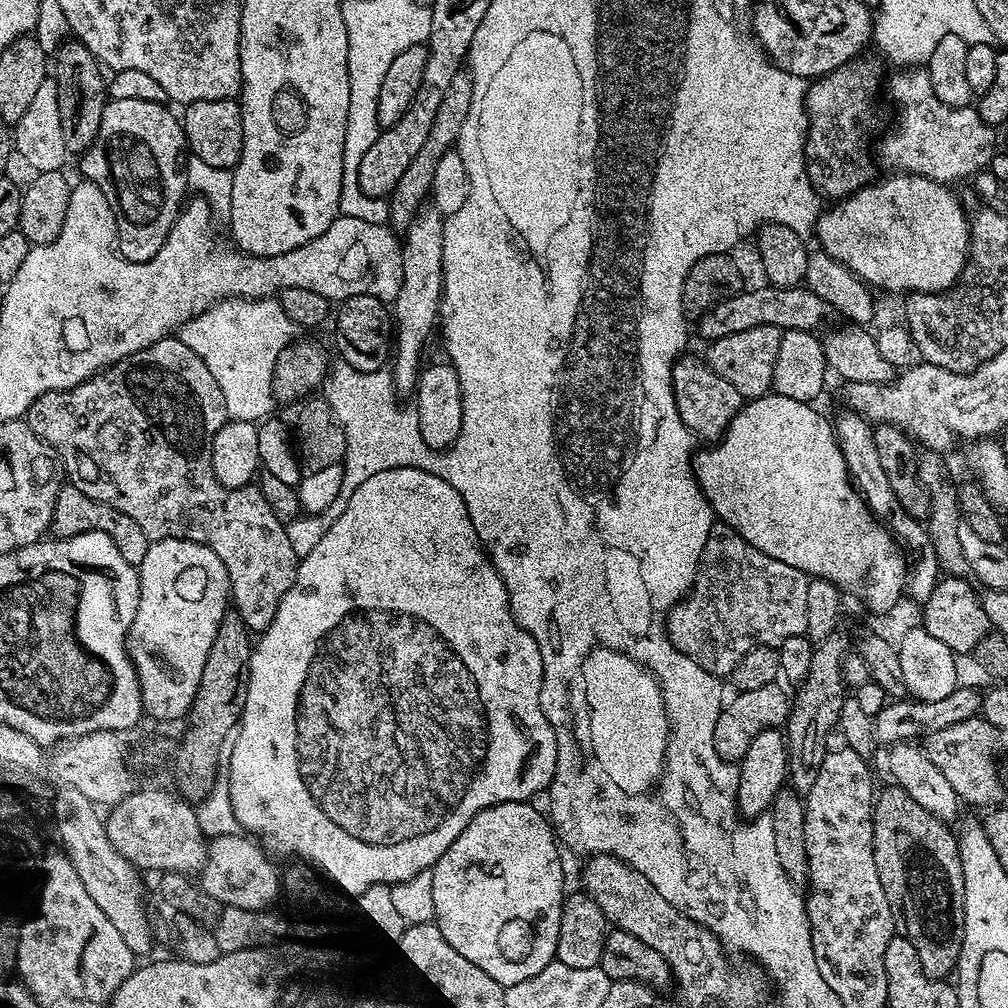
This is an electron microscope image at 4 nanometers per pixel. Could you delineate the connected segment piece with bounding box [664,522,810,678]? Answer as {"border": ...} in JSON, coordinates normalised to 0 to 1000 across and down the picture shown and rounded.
{"border":[[[717,518],[707,519],[694,552],[690,576],[682,592],[663,606],[663,614],[659,616],[663,636],[677,649],[681,649],[681,653],[692,657],[696,665],[712,673],[725,672],[733,655],[748,640],[772,641],[780,637],[780,633],[799,630],[800,581],[803,574],[801,567],[780,562],[780,558],[772,558],[772,554],[764,554],[764,550],[756,550],[756,546],[741,540],[738,533],[731,532],[729,524]]]}

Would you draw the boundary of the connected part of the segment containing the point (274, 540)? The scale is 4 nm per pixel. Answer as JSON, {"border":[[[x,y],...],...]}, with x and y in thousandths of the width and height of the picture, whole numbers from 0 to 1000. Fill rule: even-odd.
{"border":[[[164,335],[155,341],[150,341],[145,347],[141,347],[138,351],[139,357],[148,357],[148,361],[131,361],[135,359],[128,359],[127,357],[119,357],[116,361],[109,361],[106,365],[88,372],[86,377],[80,379],[80,381],[74,381],[72,385],[66,386],[62,389],[47,389],[42,391],[34,400],[30,403],[26,414],[26,420],[30,424],[36,425],[36,429],[49,440],[52,444],[57,444],[60,447],[60,452],[63,455],[63,464],[67,467],[67,472],[69,475],[70,483],[81,486],[81,490],[89,490],[89,494],[93,494],[97,498],[101,498],[105,502],[113,502],[113,506],[117,506],[121,510],[125,510],[125,514],[133,514],[133,518],[137,518],[137,522],[141,522],[141,526],[147,531],[148,537],[154,538],[157,536],[188,536],[193,540],[199,540],[204,542],[208,546],[212,546],[212,550],[216,550],[216,554],[220,554],[220,558],[224,562],[226,566],[226,578],[228,580],[228,591],[232,596],[232,607],[233,610],[240,613],[240,617],[246,622],[247,628],[250,629],[260,629],[263,627],[267,621],[272,617],[272,613],[276,609],[276,601],[280,597],[282,590],[288,585],[288,581],[292,576],[294,576],[294,565],[296,563],[296,553],[294,552],[291,543],[288,540],[288,534],[285,533],[285,526],[283,524],[283,519],[277,517],[276,514],[272,512],[272,508],[268,504],[268,500],[265,498],[264,494],[261,492],[257,483],[247,482],[244,484],[223,484],[217,476],[214,475],[212,466],[210,465],[210,436],[216,431],[216,427],[220,427],[220,423],[225,421],[228,414],[226,408],[224,407],[224,395],[220,395],[220,387],[216,387],[216,379],[212,379],[212,371],[208,371],[208,367],[204,367],[204,359],[200,359],[200,355],[196,355],[196,351],[192,351],[192,347],[188,347],[188,343],[185,343],[178,337],[178,335]]]}

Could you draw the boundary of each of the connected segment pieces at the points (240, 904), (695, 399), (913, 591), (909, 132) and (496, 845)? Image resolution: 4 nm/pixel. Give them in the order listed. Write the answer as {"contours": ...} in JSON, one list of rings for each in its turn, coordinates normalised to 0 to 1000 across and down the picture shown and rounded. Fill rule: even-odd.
{"contours":[[[[240,827],[220,828],[206,838],[206,849],[198,864],[198,879],[223,900],[236,902],[265,902],[280,883],[278,867],[266,853],[263,842],[251,832]]],[[[679,351],[667,363],[667,389],[671,392],[671,406],[677,419],[687,428],[688,434],[694,433],[698,438],[710,438],[722,428],[724,419],[734,410],[740,394],[732,391],[720,375],[712,375],[697,356]]],[[[837,407],[830,417],[827,417],[829,439],[833,441],[833,448],[841,463],[841,471],[853,490],[861,498],[862,504],[870,513],[878,514],[886,507],[883,527],[892,543],[899,549],[899,587],[910,597],[923,593],[930,575],[934,574],[935,564],[931,554],[927,550],[927,542],[921,533],[920,523],[914,517],[890,506],[891,501],[887,494],[887,486],[883,486],[883,478],[875,467],[875,457],[871,455],[871,446],[867,442],[866,424],[862,418],[852,414],[844,407]]],[[[901,65],[885,79],[885,95],[893,106],[893,124],[878,137],[873,155],[885,166],[897,173],[918,175],[920,179],[941,181],[951,175],[964,175],[971,167],[979,168],[984,161],[984,152],[989,146],[985,124],[977,121],[967,106],[943,107],[934,101],[923,85],[920,66]]],[[[515,794],[514,796],[491,798],[482,804],[478,804],[465,815],[462,823],[458,823],[458,827],[454,827],[454,831],[450,831],[450,835],[446,835],[446,839],[433,852],[433,856],[427,862],[431,867],[431,903],[433,904],[431,916],[438,923],[442,935],[446,935],[446,938],[450,938],[450,942],[454,942],[454,946],[458,946],[458,950],[470,954],[470,958],[474,958],[474,962],[482,962],[482,966],[486,966],[486,970],[490,970],[490,974],[501,978],[526,971],[545,955],[552,952],[554,923],[556,922],[556,912],[562,892],[560,857],[556,854],[557,838],[554,836],[554,830],[545,811],[541,807],[539,810],[530,799],[531,797]]]]}

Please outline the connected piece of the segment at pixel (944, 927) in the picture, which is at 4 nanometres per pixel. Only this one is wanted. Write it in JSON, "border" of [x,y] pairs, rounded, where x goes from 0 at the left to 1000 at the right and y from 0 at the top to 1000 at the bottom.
{"border":[[[892,780],[872,783],[867,794],[867,810],[865,814],[865,840],[867,841],[867,855],[871,859],[874,871],[881,869],[881,848],[890,845],[895,854],[891,861],[893,869],[901,877],[913,877],[905,885],[905,905],[909,914],[899,922],[899,928],[904,937],[911,942],[911,954],[915,954],[915,962],[928,972],[943,969],[948,962],[948,955],[952,953],[954,931],[956,930],[956,857],[952,853],[952,838],[949,826],[943,825],[941,818],[932,813],[921,804],[915,804],[911,796],[899,788]]]}

